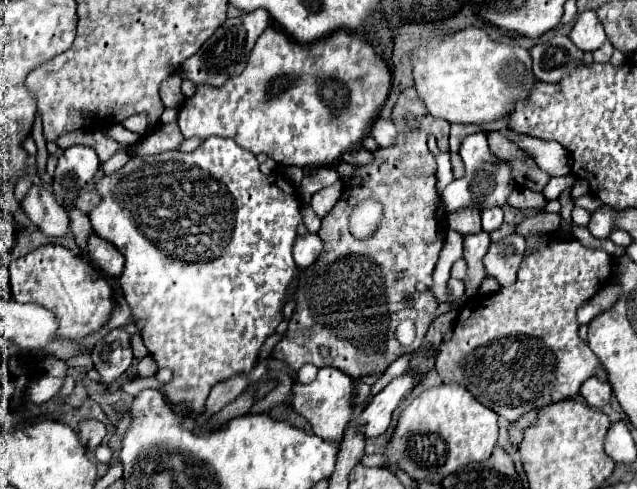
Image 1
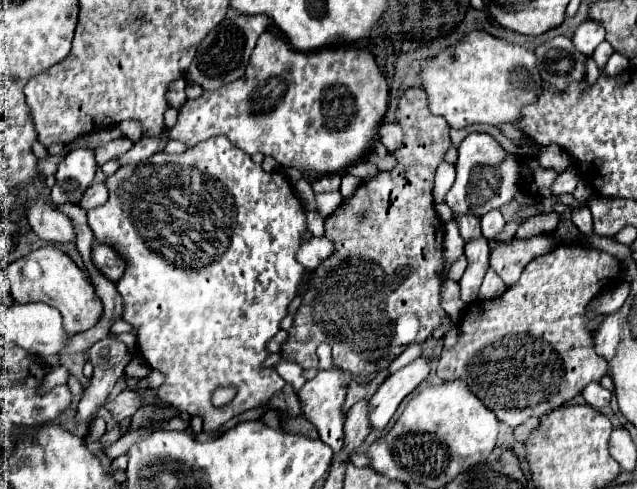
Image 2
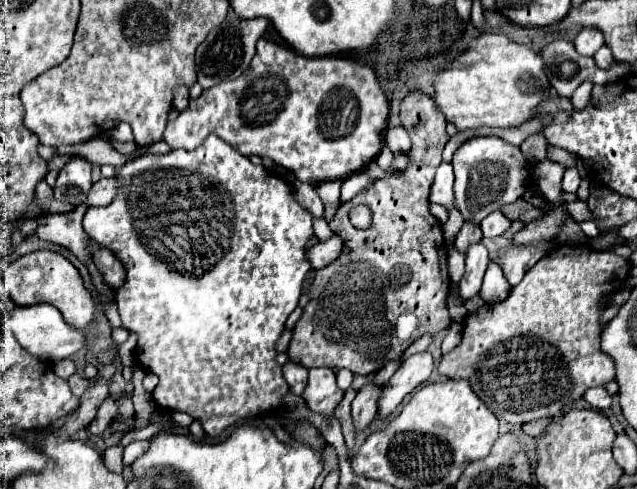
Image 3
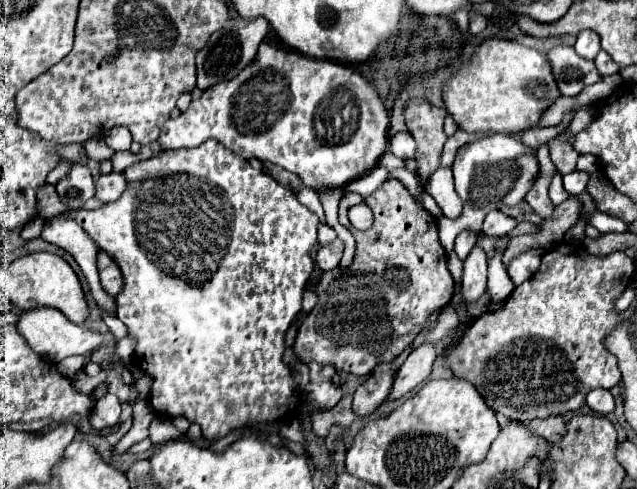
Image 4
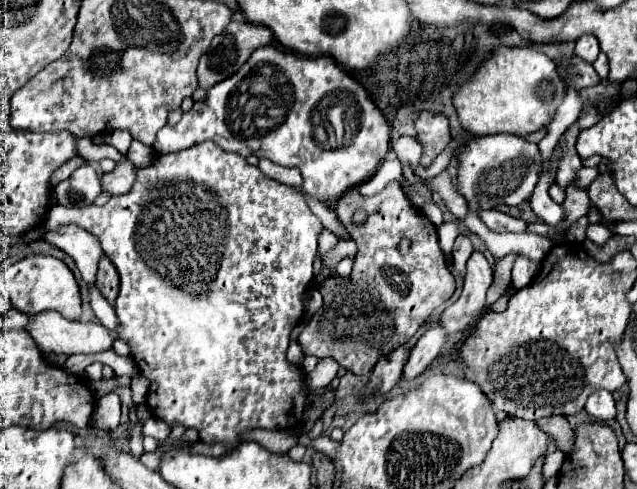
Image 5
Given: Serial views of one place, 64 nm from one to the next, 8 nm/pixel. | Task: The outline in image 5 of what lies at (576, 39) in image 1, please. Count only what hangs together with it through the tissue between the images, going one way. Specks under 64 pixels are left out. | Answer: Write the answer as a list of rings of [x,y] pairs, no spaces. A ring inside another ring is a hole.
[[[582,36],[576,40],[576,56],[582,58],[584,62],[594,64],[598,54],[600,54],[600,46],[594,36]]]

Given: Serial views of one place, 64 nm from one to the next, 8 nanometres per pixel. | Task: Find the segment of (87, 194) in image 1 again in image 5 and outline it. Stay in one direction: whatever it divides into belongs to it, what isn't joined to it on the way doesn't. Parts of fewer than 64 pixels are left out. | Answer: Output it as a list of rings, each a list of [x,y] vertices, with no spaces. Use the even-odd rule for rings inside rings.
[[[122,158],[112,172],[102,176],[102,190],[108,190],[110,194],[124,194],[132,188],[134,182],[136,182],[136,166],[128,158]]]

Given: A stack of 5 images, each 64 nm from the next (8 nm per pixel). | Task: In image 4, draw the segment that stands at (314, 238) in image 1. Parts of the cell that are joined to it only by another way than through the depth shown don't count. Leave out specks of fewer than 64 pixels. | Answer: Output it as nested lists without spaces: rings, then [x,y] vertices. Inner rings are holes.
[[[336,238],[332,244],[318,248],[316,266],[323,271],[332,270],[338,267],[342,254],[344,254],[344,242]]]

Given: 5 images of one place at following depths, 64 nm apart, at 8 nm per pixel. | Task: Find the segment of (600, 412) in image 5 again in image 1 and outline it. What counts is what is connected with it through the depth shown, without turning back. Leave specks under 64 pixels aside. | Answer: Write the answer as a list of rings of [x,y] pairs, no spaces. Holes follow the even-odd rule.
[[[590,378],[590,380],[586,380],[586,382],[582,384],[580,394],[582,394],[582,398],[586,400],[588,406],[602,408],[602,406],[608,404],[610,394],[612,394],[612,388],[610,388],[610,384],[600,382],[598,378]]]

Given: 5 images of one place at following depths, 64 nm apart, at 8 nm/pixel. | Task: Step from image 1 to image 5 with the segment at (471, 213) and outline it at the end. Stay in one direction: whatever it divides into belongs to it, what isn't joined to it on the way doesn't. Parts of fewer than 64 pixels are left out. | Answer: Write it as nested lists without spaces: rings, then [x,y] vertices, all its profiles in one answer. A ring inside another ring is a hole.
[[[458,236],[456,242],[454,242],[454,250],[452,250],[452,260],[454,260],[454,272],[456,272],[456,278],[462,280],[464,274],[466,274],[466,262],[472,254],[472,244],[466,236]]]

